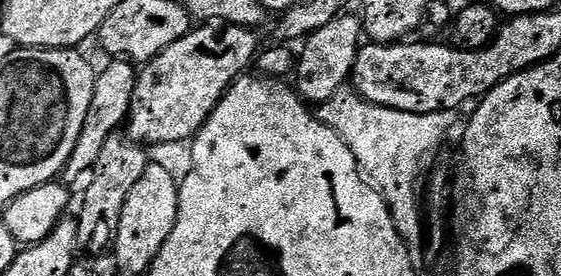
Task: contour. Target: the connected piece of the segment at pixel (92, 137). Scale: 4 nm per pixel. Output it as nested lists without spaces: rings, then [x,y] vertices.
[[[115,59],[110,63],[112,65],[105,66],[103,73],[101,69],[96,76],[93,103],[89,107],[89,115],[85,115],[85,127],[77,139],[77,147],[73,147],[69,163],[61,174],[64,182],[72,183],[71,181],[79,180],[82,182],[94,170],[97,159],[101,159],[101,151],[105,148],[105,139],[120,132],[121,126],[127,120],[127,114],[131,112],[131,100],[137,80],[136,66],[122,59]]]

